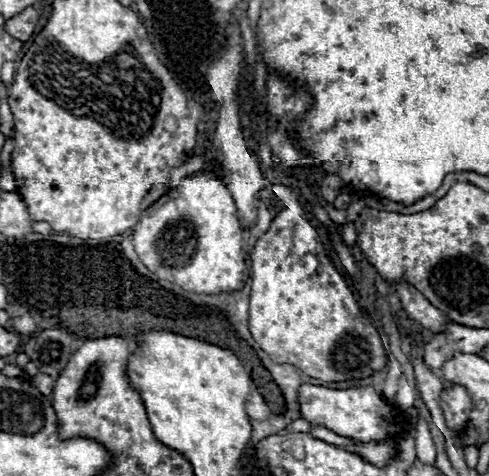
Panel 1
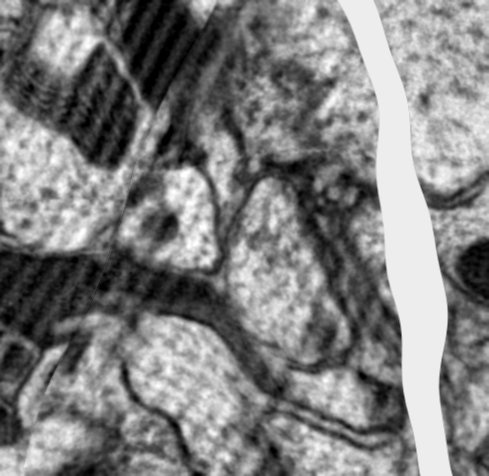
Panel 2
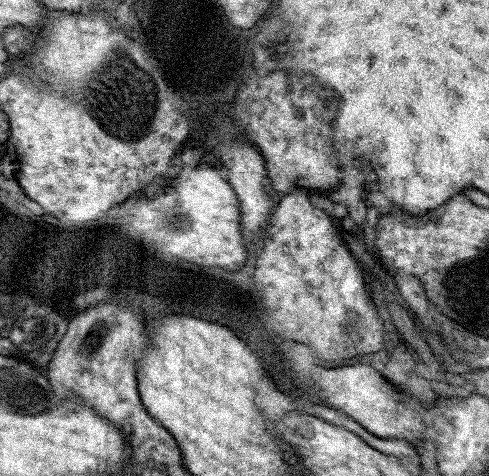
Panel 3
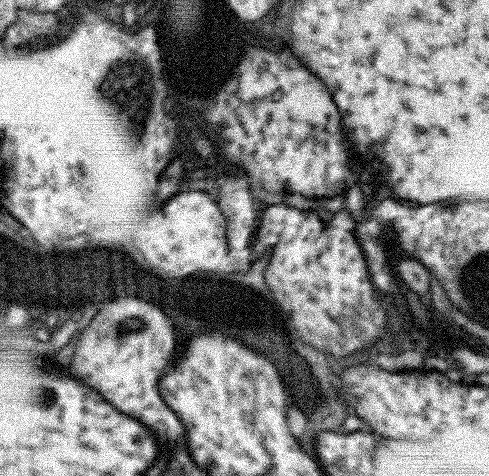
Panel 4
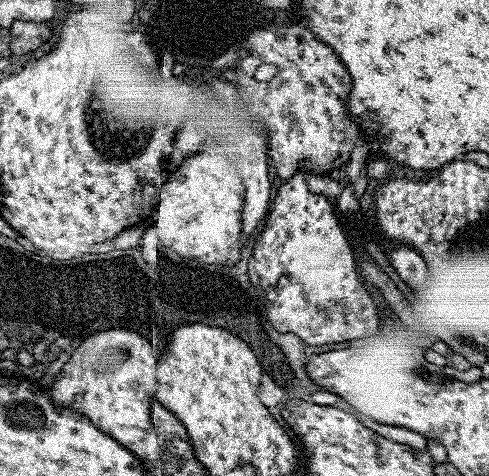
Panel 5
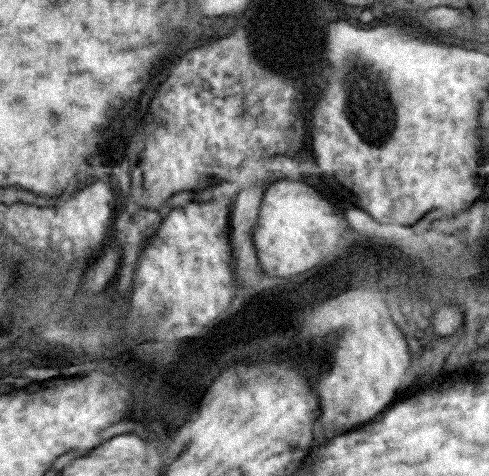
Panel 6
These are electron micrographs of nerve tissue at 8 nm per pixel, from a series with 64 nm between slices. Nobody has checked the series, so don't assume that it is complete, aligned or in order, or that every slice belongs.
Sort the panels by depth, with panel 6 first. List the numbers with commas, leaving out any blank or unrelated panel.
6, 4, 5, 3, 2, 1

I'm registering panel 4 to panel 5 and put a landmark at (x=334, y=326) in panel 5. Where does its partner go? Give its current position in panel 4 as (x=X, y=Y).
(x=348, y=335)

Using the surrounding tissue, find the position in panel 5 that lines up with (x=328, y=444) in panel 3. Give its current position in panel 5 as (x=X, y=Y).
(x=318, y=424)

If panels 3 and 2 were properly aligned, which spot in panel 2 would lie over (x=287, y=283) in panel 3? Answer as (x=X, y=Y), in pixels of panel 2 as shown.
(x=257, y=281)

